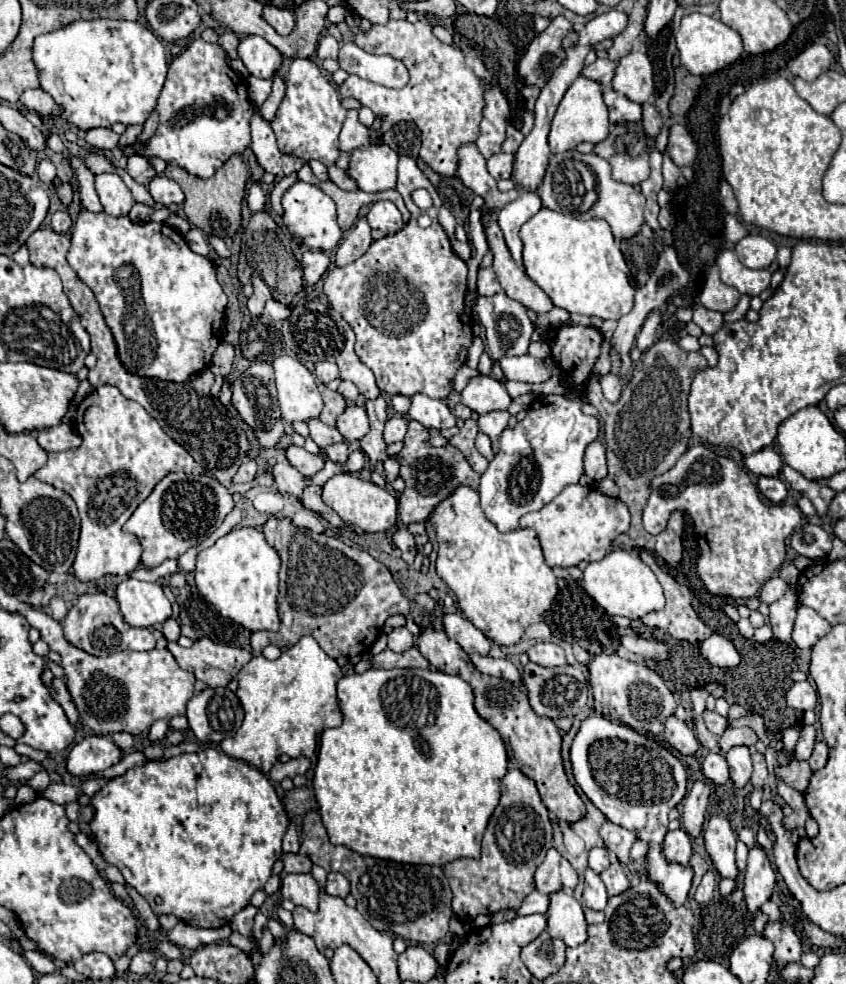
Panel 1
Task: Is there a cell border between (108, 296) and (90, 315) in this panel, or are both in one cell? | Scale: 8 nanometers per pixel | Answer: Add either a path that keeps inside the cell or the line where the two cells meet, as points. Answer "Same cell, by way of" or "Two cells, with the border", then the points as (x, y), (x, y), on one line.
Two cells, with the border (76, 273), (78, 279), (81, 279), (93, 291), (101, 312), (105, 317), (105, 322), (113, 333), (117, 345)

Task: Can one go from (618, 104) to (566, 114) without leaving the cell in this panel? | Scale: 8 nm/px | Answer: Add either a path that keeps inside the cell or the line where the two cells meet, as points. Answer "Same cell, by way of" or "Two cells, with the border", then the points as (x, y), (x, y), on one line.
Two cells, with the border (602, 89), (603, 100), (604, 103), (607, 105), (608, 117), (611, 124)

